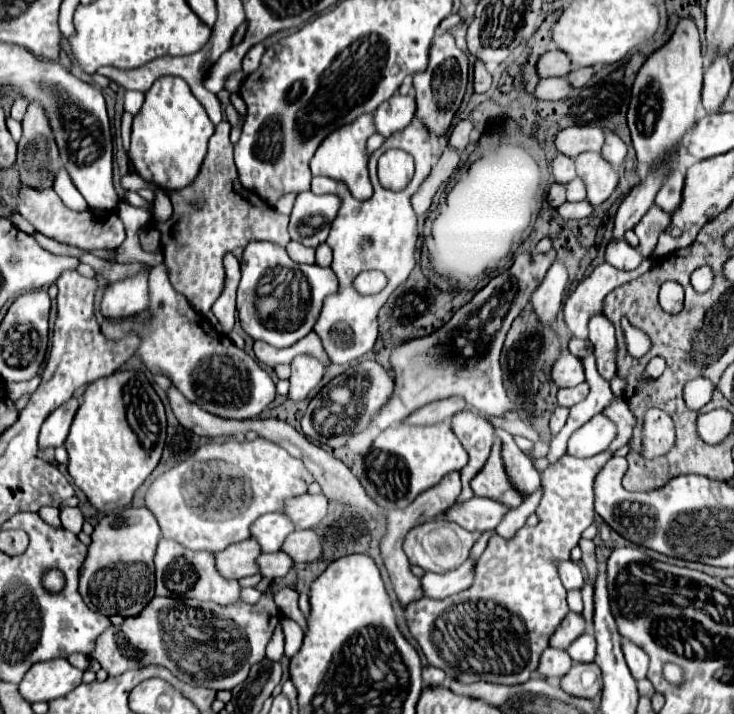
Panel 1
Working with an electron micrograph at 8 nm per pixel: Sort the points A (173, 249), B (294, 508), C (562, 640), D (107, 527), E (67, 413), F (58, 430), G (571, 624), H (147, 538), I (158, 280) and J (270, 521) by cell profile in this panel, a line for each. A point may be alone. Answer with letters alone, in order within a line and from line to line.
A
B
C G
D H
E F
I
J

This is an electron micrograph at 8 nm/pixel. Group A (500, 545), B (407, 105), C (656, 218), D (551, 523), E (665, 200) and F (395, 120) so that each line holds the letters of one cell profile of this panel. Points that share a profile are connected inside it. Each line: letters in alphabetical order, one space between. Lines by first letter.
A D
B F
C
E

